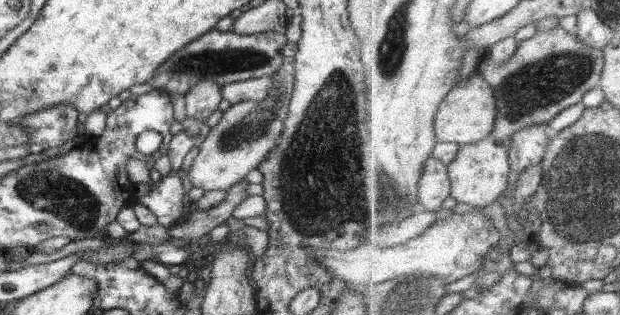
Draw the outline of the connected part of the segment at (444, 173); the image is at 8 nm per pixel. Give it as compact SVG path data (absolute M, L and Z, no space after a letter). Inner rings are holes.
M432 156L420 182L420 202L425 210L434 212L442 209L450 196L453 196L453 180L449 165Z

